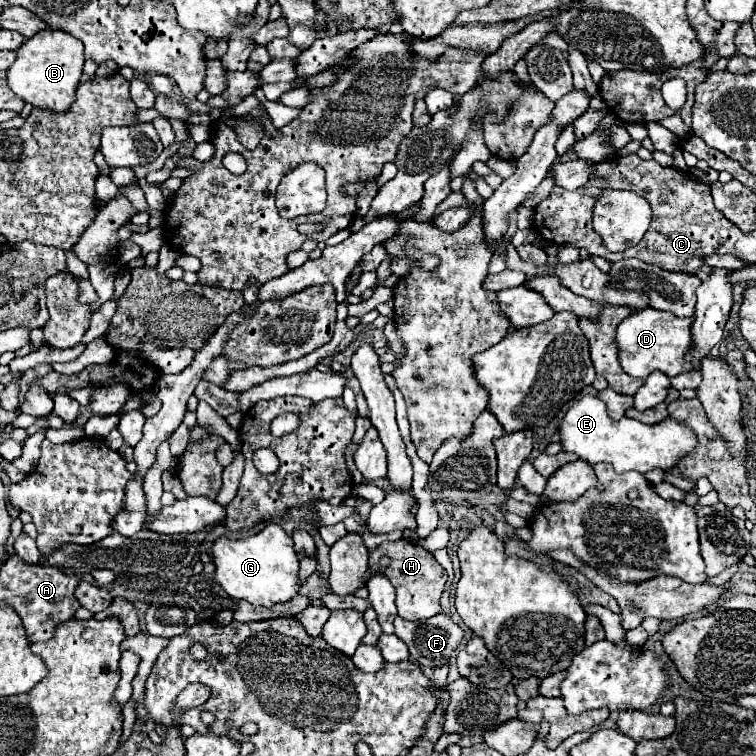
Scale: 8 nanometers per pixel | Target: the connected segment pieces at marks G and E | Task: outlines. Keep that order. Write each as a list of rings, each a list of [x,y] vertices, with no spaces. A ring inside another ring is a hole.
[[[269,524],[261,532],[243,540],[219,538],[211,550],[215,582],[223,586],[231,600],[247,600],[253,606],[271,608],[273,604],[289,602],[299,594],[299,558],[291,536],[285,534],[279,524]]]
[[[585,396],[573,408],[569,408],[565,418],[561,420],[559,432],[565,452],[575,452],[589,464],[609,462],[617,474],[629,470],[643,474],[653,468],[669,470],[697,446],[697,436],[685,422],[675,418],[665,418],[661,424],[653,426],[645,426],[643,422],[631,418],[621,418],[615,422],[607,416],[605,404],[597,396]]]

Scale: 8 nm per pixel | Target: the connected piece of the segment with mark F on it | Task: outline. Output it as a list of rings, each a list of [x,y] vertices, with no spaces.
[[[437,614],[419,622],[409,622],[397,616],[395,634],[407,644],[411,658],[427,668],[453,664],[457,648],[463,642],[463,630],[449,614]]]

